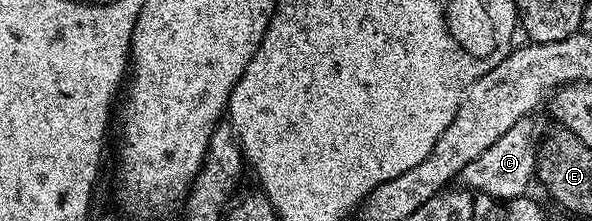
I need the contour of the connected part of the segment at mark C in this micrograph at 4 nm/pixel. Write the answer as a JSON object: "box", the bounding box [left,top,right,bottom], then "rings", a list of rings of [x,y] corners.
{"box":[459,116,543,202],"rings":[[[528,116],[518,120],[498,142],[479,154],[475,161],[469,162],[459,177],[464,182],[462,185],[470,191],[486,193],[502,202],[524,195],[528,191],[527,186],[536,177],[537,158],[543,138],[537,118]]]}

